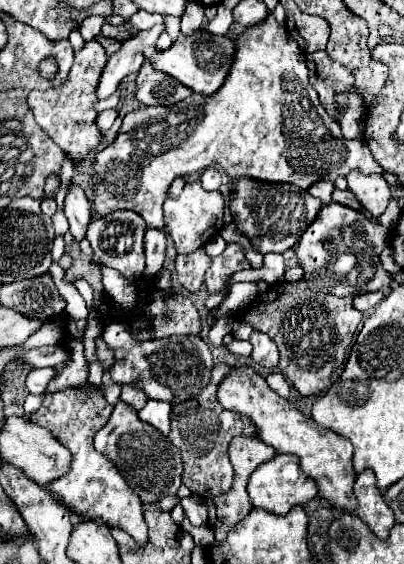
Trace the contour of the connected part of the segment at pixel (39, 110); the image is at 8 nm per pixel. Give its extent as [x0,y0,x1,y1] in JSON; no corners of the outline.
[27,41,107,163]

